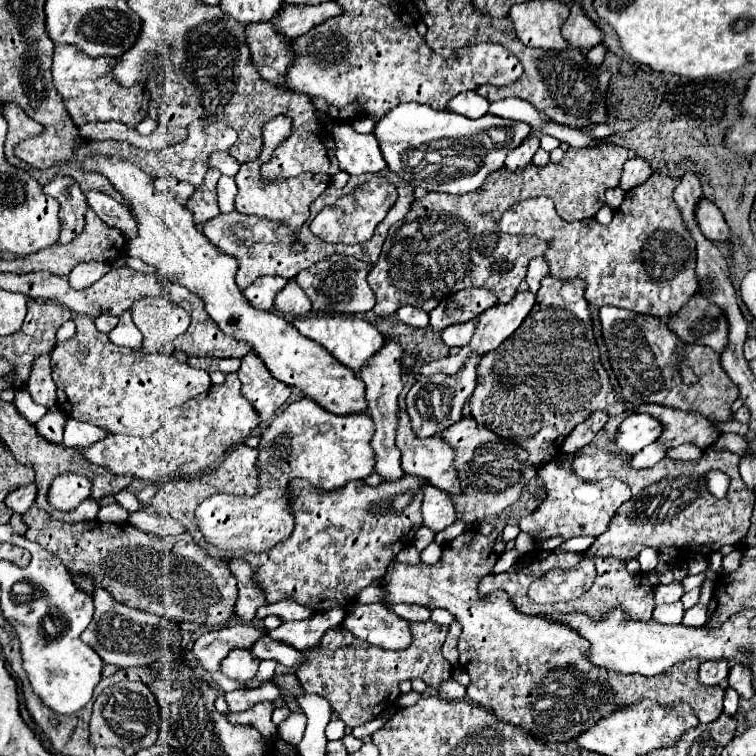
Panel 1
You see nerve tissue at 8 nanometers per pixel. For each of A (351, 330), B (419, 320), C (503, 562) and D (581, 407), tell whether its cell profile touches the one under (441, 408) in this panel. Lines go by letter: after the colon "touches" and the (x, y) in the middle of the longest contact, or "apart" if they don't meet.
A: apart
B: apart
C: apart
D: touches (475, 378)

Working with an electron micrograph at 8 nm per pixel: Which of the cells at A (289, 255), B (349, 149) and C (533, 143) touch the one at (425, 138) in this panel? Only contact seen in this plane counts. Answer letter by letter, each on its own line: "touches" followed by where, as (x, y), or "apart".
A: touches (400, 177)
B: touches (380, 149)
C: touches (516, 147)

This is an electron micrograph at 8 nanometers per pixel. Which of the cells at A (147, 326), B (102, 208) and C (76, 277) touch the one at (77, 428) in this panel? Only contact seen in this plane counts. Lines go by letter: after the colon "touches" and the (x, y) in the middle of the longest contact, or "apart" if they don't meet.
A: apart
B: apart
C: apart

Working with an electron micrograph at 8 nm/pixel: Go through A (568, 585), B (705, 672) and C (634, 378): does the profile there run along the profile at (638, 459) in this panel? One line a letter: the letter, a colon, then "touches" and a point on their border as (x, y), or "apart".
A: touches (646, 467)
B: apart
C: apart

